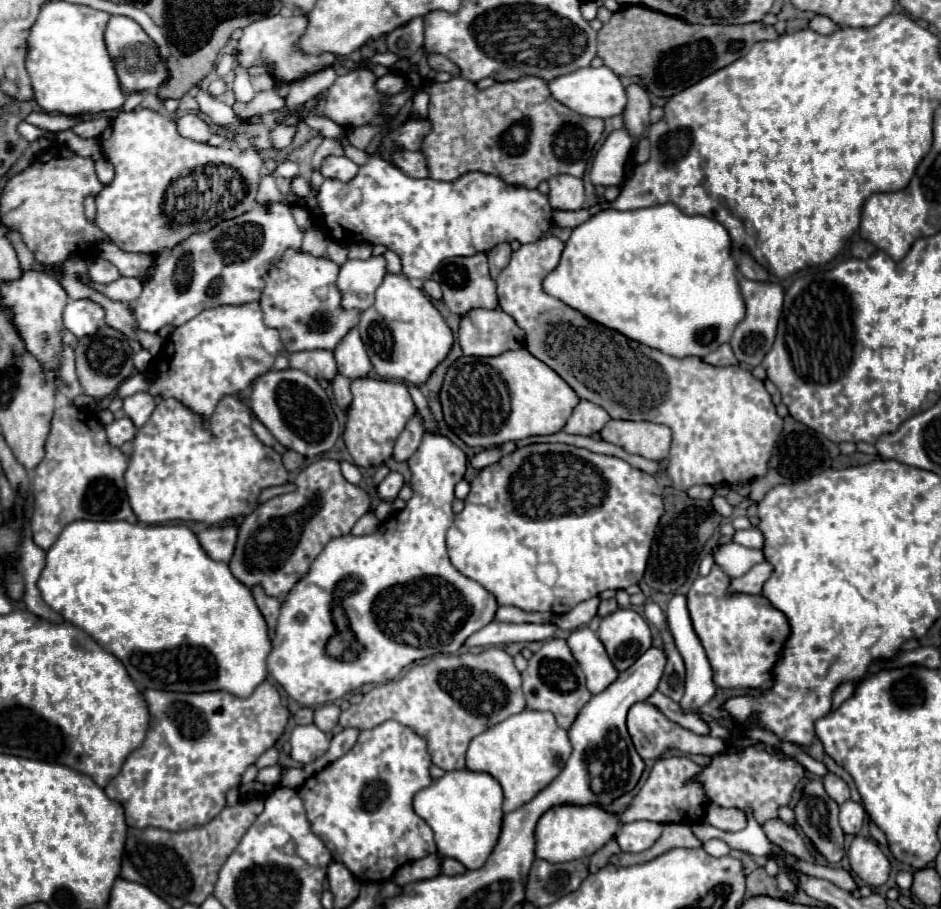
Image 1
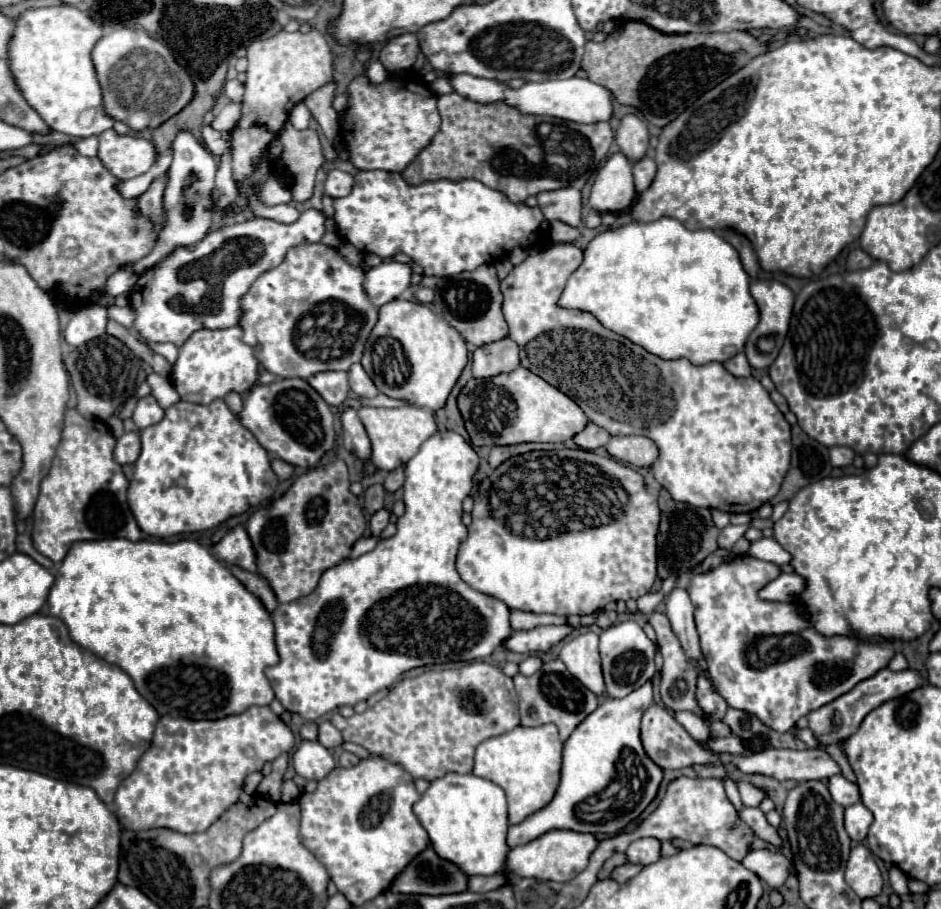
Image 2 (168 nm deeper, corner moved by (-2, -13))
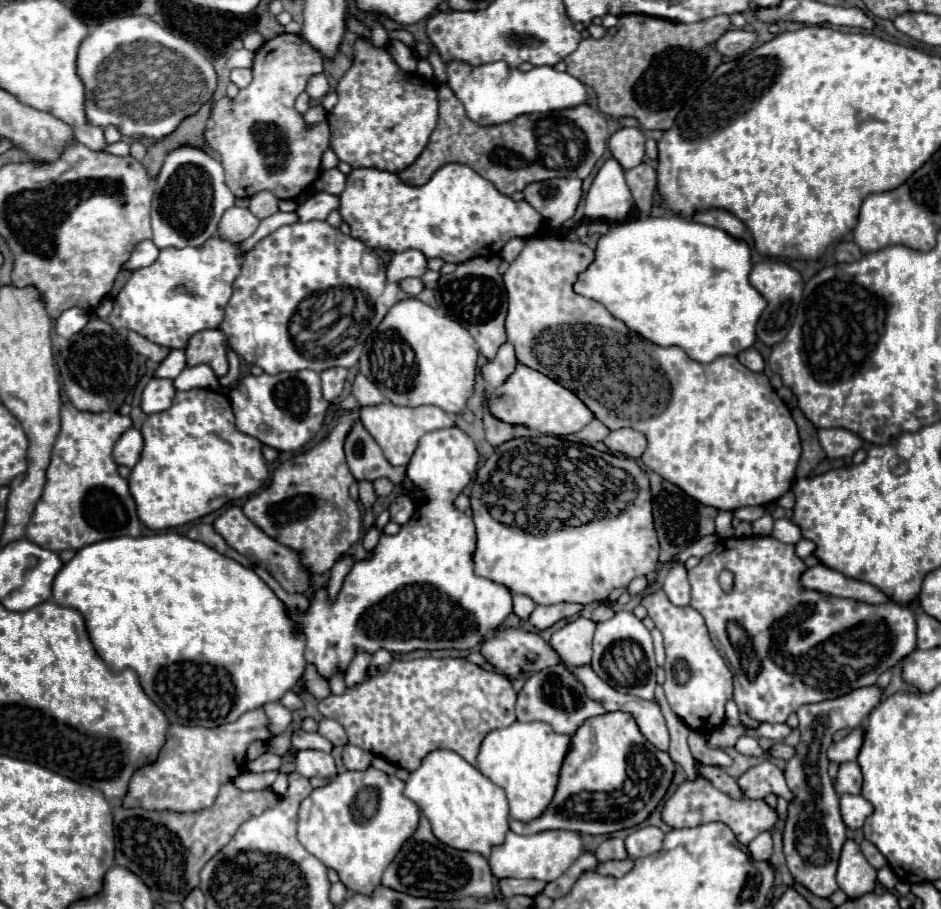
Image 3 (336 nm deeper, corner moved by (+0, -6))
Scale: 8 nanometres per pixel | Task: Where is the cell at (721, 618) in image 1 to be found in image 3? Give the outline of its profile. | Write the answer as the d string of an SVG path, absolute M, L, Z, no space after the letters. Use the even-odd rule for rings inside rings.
M753 535L721 539L717 547L689 571L691 607L703 615L713 645L733 671L733 699L741 713L759 723L785 723L801 705L835 699L853 689L873 685L883 671L897 665L915 649L915 617L909 607L895 603L869 605L855 599L837 599L819 591L807 591L799 585L799 575L805 569L793 545L781 543L775 537ZM723 569L733 573L731 591L723 591L719 585L719 573ZM785 621L791 621L791 625L785 627ZM731 627L741 627L745 637L733 641Z

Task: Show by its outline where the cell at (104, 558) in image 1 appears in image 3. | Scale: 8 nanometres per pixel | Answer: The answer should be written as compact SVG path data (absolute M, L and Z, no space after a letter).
M157 533L149 537L113 537L103 539L101 543L85 545L75 553L75 557L61 567L53 581L53 601L61 607L77 609L87 625L89 639L93 639L95 651L101 655L101 659L113 669L133 669L139 675L139 683L143 691L149 695L149 699L167 715L169 723L181 723L181 725L201 725L201 727L217 727L221 723L237 721L243 713L263 707L269 701L279 701L303 675L305 671L305 637L295 631L293 621L287 617L285 603L259 579L259 575L251 569L245 569L237 561L217 553L215 549L207 547L205 543L193 541L179 533Z

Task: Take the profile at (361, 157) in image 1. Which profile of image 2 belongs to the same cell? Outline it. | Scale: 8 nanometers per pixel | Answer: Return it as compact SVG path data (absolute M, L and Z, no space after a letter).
M287 124L281 132L281 142L283 142L283 162L287 170L295 176L291 196L295 202L305 202L311 198L317 170L326 161L321 150L319 134L311 128L295 130L291 124Z

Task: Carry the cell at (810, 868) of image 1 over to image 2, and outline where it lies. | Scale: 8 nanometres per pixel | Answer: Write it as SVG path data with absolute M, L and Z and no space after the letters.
M767 848L753 850L743 858L743 866L751 872L755 872L763 882L767 882L773 888L779 888L789 874L789 862L783 854L771 852Z

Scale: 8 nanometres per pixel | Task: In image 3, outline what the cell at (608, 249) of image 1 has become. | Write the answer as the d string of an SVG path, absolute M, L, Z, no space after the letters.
M645 217L645 219L627 219L623 223L615 223L605 235L599 237L597 241L597 249L595 249L595 259L593 263L577 277L577 283L573 285L573 289L589 299L599 301L615 319L621 319L631 331L637 331L637 335L641 335L643 339L657 343L659 347L671 347L671 345L679 345L693 361L699 363L711 363L713 359L721 357L721 355L737 355L739 351L749 349L755 343L755 325L759 315L765 309L765 299L761 297L761 293L749 283L749 273L751 273L751 251L749 245L745 241L737 241L733 239L729 233L725 233L723 229L717 227L709 227L703 223L693 223L681 217Z

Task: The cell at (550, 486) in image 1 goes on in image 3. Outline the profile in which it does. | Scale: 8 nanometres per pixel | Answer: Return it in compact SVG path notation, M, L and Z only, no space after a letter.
M539 435L539 437L521 437L507 441L491 453L491 457L485 461L483 467L479 467L477 477L473 481L473 493L471 493L471 509L473 509L473 521L477 529L477 547L473 553L473 565L475 575L491 579L495 583L505 585L511 593L521 593L531 597L537 605L553 605L553 603L597 603L609 597L613 589L627 589L627 585L635 577L649 577L657 571L659 565L659 541L653 527L653 505L651 505L651 489L649 489L649 477L643 475L643 469L629 457L617 457L611 453L597 451L583 443L565 441L553 435Z

